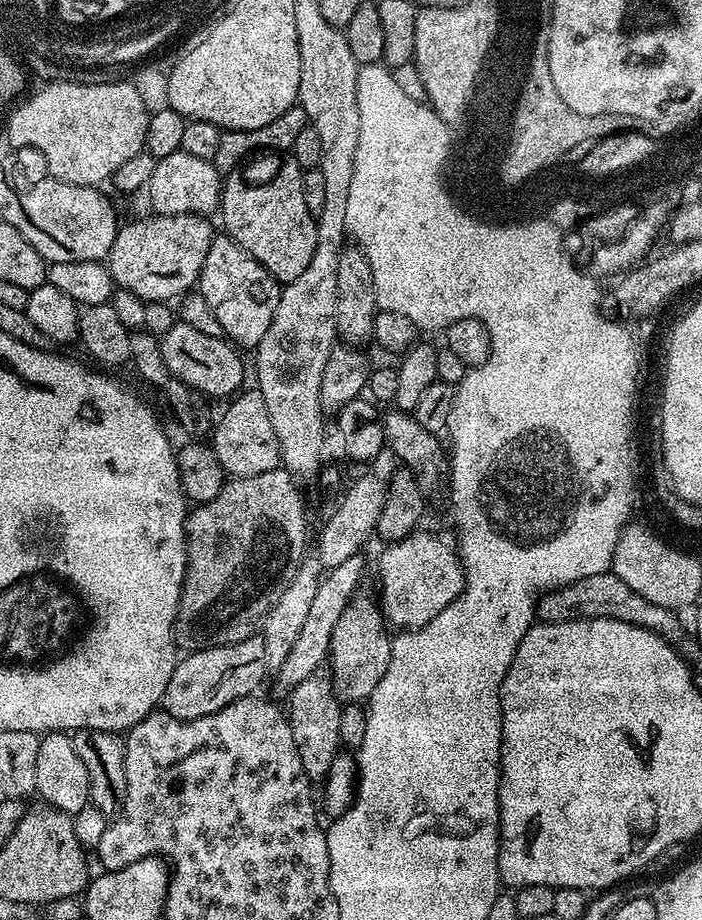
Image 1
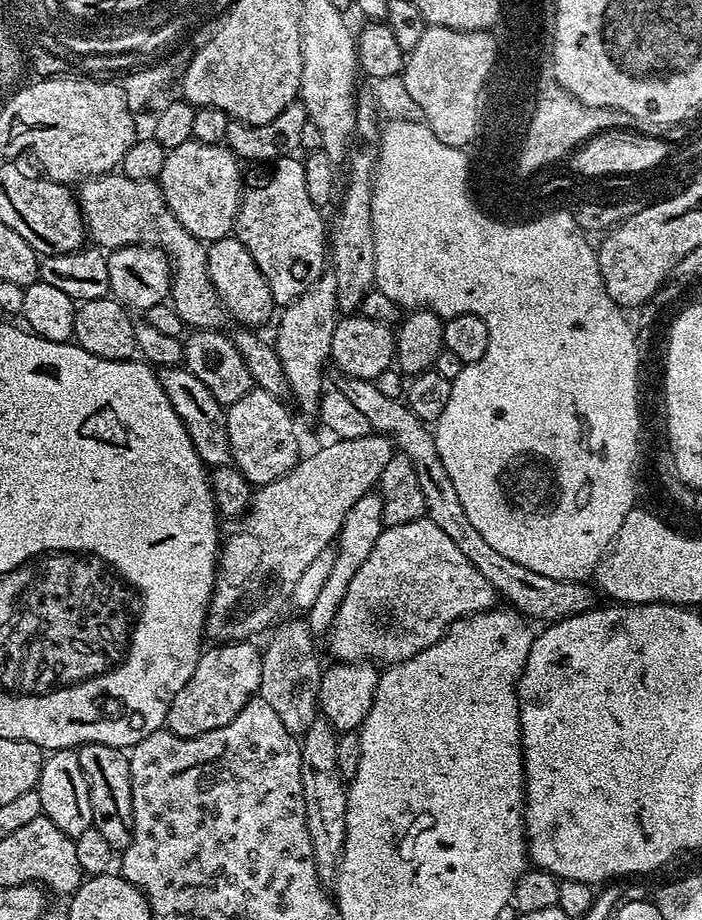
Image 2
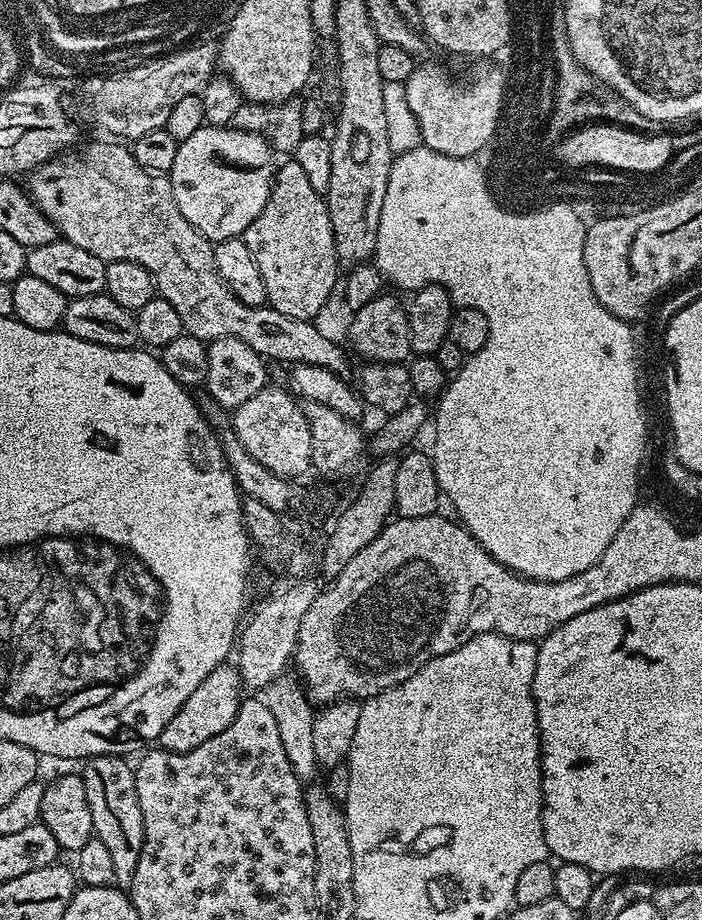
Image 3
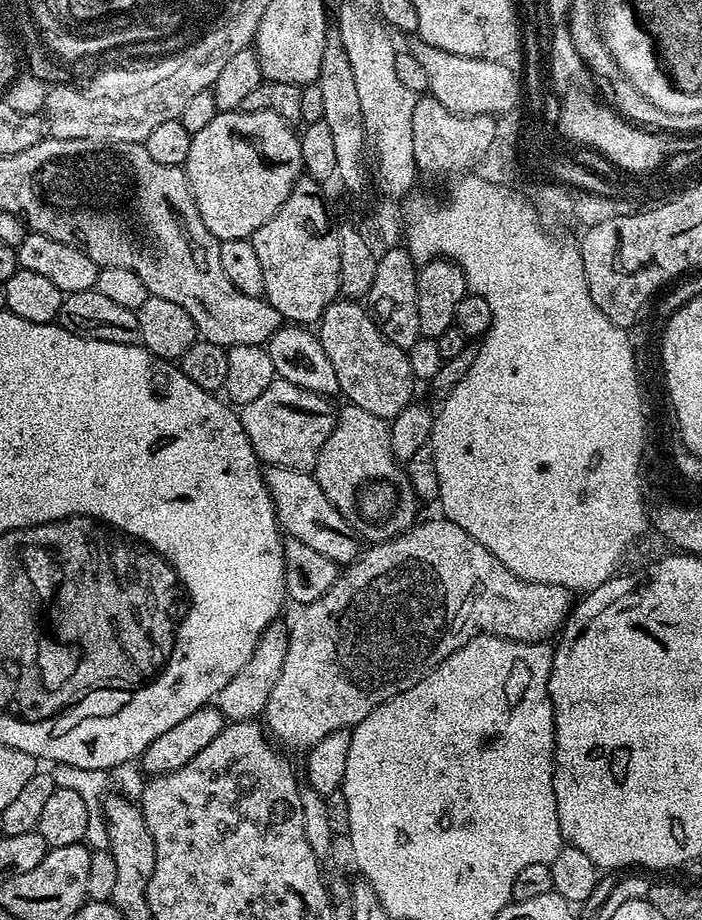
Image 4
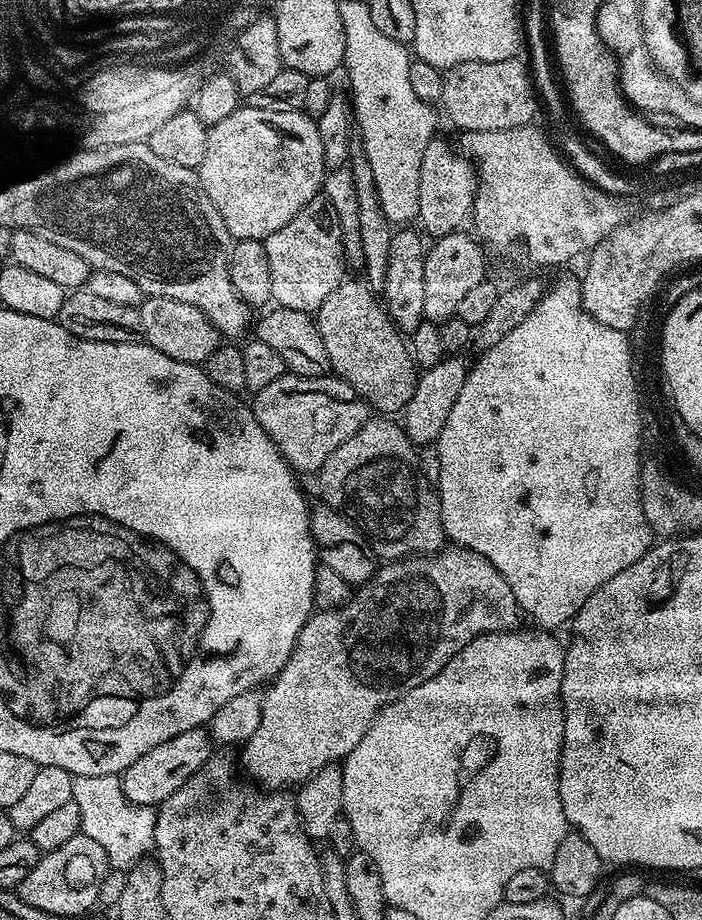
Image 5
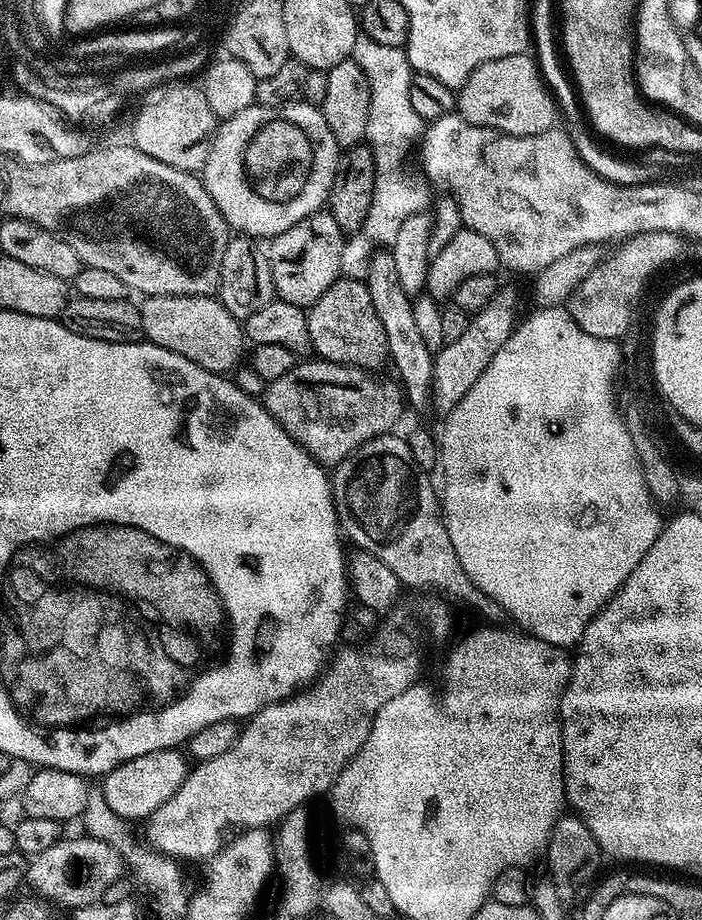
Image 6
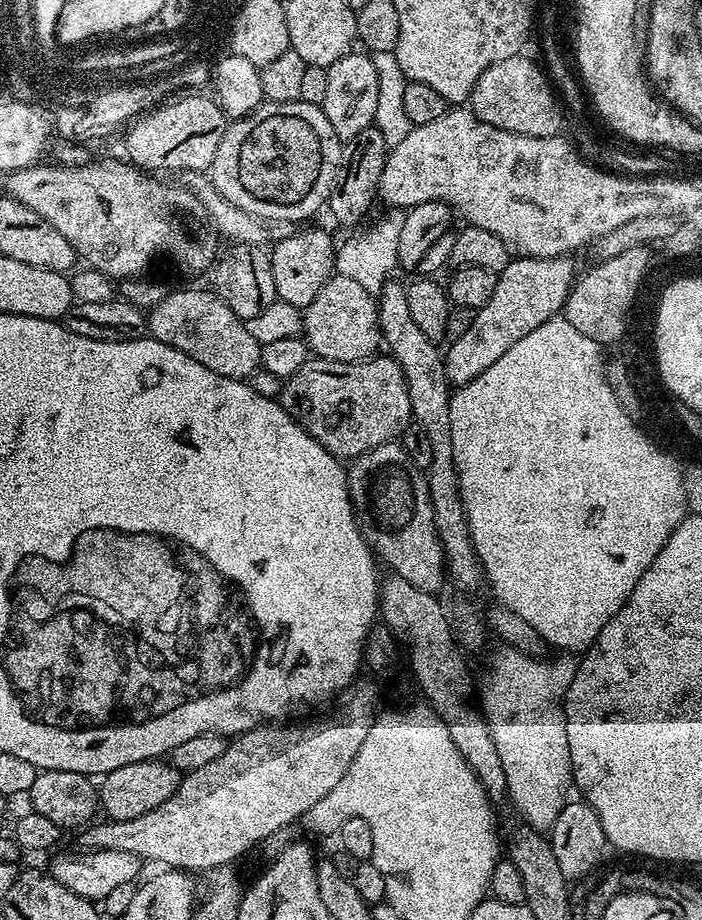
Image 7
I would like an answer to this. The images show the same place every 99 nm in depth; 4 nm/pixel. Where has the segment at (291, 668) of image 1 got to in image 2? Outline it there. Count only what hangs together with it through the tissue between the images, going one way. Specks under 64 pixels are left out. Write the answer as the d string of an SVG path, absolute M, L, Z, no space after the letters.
M371 492L364 495L350 508L334 544L335 558L330 575L326 578L321 593L315 598L314 605L306 612L309 628L314 634L327 633L329 626L333 624L334 615L337 614L338 606L341 605L342 598L345 597L350 580L358 572L362 563L365 562L383 529L382 502L377 493Z

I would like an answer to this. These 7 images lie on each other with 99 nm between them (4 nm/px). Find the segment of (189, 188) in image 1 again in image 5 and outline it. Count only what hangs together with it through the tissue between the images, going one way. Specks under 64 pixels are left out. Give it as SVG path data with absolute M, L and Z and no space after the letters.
M247 106L238 107L234 110L234 114L230 114L230 118L222 118L222 122L211 125L211 127L208 128L206 154L200 163L198 175L201 188L204 189L205 194L210 198L210 202L218 210L220 217L224 219L224 225L226 226L229 237L231 237L233 241L264 241L267 236L274 234L274 230L282 230L282 226L291 224L297 216L305 211L304 207L315 198L316 192L318 196L318 193L321 191L326 175L326 165L324 163L324 151L322 150L322 138L320 137L316 120L300 110L287 112L286 110L258 110L257 108L249 108Z

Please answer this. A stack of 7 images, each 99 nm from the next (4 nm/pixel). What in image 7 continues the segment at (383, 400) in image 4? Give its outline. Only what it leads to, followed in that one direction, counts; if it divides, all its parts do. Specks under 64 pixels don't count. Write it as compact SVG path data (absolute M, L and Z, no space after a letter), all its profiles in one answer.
M333 274L322 290L314 294L314 302L303 309L303 339L308 341L309 349L321 360L351 364L357 364L359 360L371 360L382 348L377 303L377 297L366 294L358 282Z

